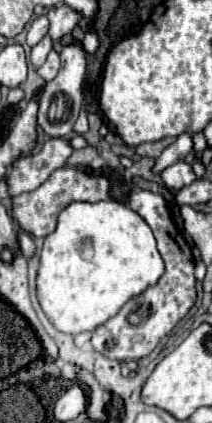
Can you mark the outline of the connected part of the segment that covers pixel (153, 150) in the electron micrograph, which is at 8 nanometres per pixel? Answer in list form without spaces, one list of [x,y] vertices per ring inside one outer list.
[[[164,138],[164,140],[158,140],[158,142],[144,142],[144,144],[136,146],[136,154],[156,160],[156,158],[162,154],[162,150],[164,150],[166,146],[170,146],[172,142],[174,142],[174,138]]]

